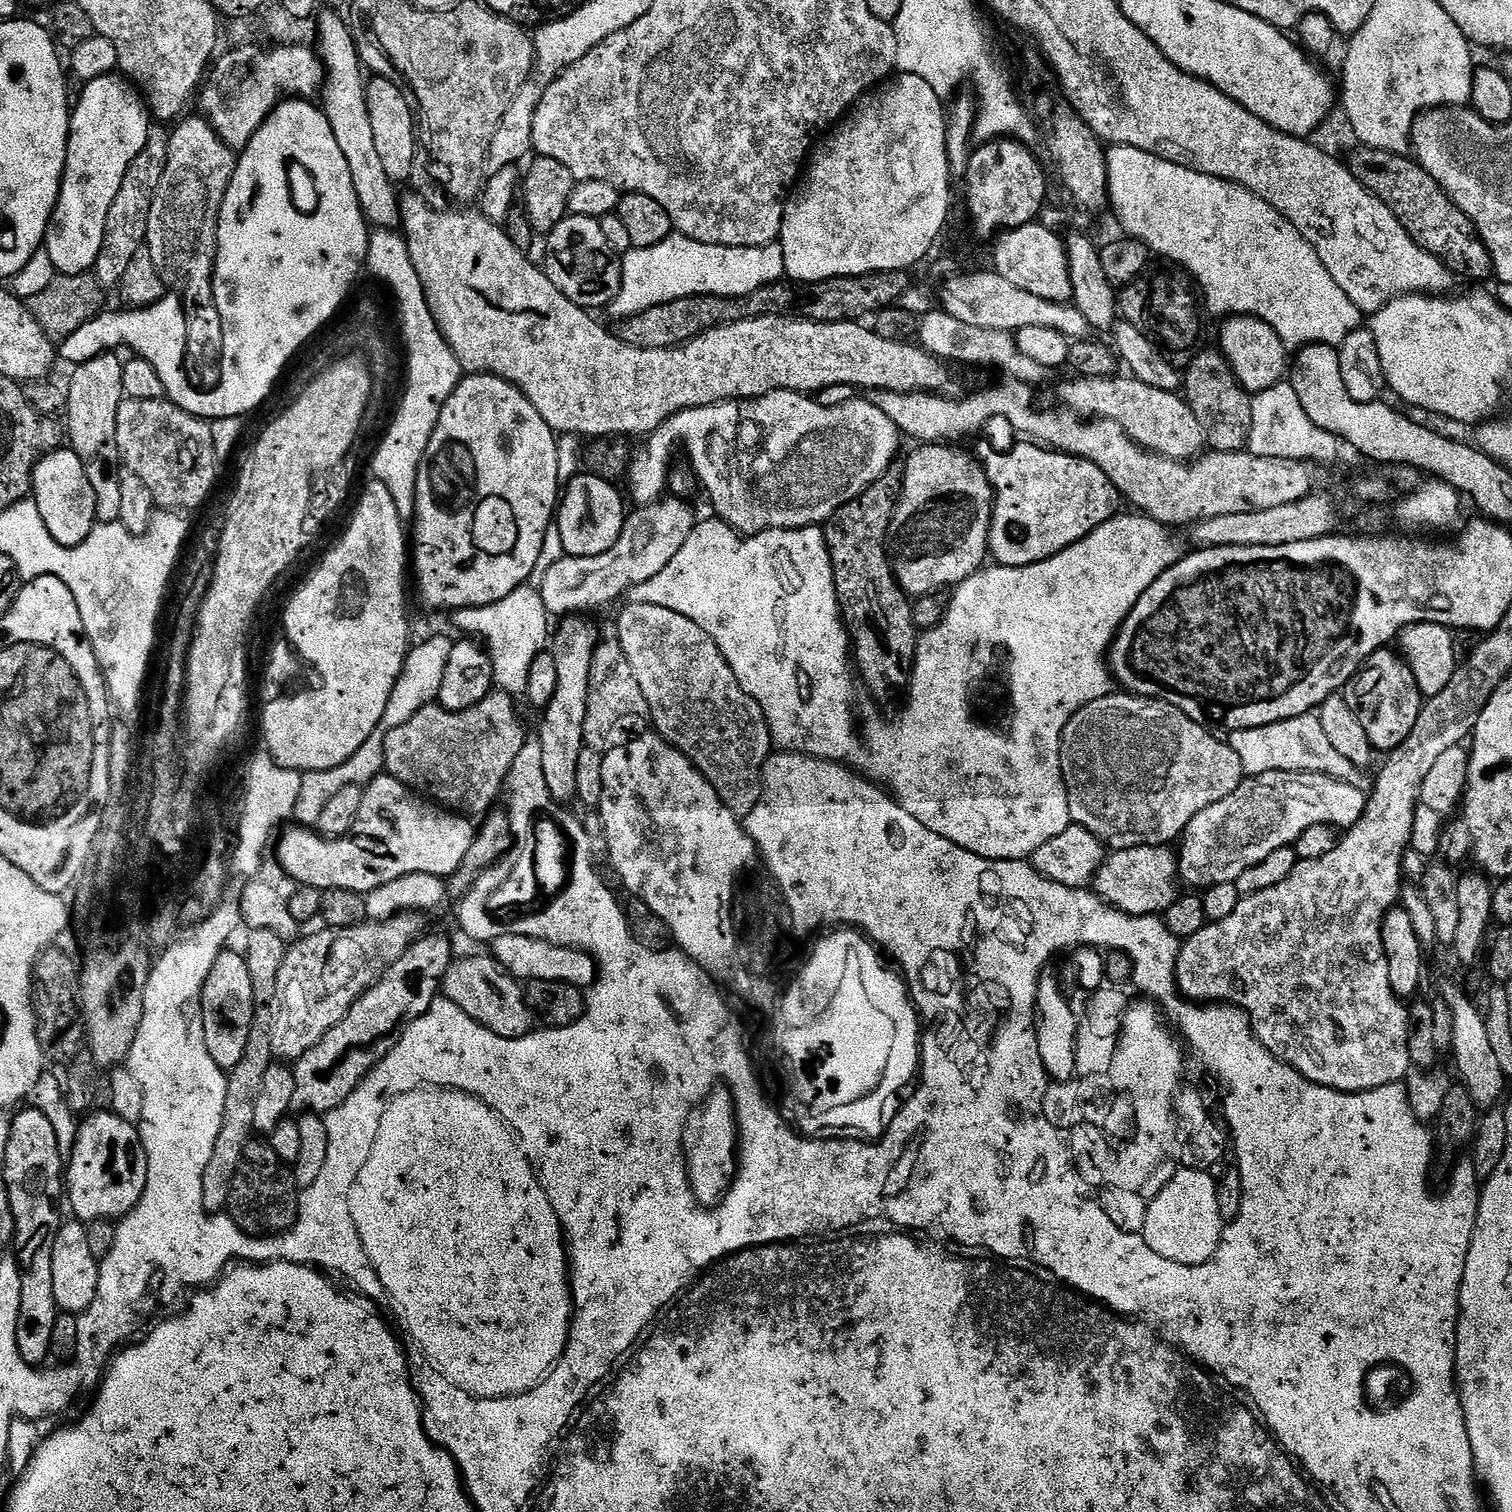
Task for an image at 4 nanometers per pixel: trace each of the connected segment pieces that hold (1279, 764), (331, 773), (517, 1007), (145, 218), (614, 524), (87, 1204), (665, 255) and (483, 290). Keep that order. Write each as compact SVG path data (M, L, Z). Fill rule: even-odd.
M1316 714L1290 718L1261 728L1243 728L1241 732L1231 733L1230 743L1234 754L1242 758L1242 766L1248 776L1267 772L1322 772L1355 788L1364 788L1366 784L1365 769L1356 768L1349 759L1334 750Z
M432 636L429 640L424 640L421 644L413 643L408 650L408 656L405 658L405 664L398 674L397 682L390 693L390 700L386 705L386 712L378 722L378 726L370 734L368 740L354 755L345 763L334 769L326 769L321 772L306 772L302 775L302 790L298 792L298 802L294 813L294 820L300 826L316 826L320 823L320 815L326 806L326 802L330 802L330 798L334 798L334 794L338 794L338 790L346 790L346 786L354 786L355 784L367 786L372 783L373 779L381 775L384 768L383 760L383 742L384 739L395 727L403 726L410 718L414 718L416 714L426 706L437 703L442 690L442 678L446 675L446 662L450 659L450 650L452 649L454 640L448 636Z
M490 954L453 959L452 965L446 970L442 994L474 1022L498 1034L498 1038L517 1040L534 1031L534 1013L521 981L502 970L500 963Z
M149 127L146 146L142 146L138 158L130 162L126 178L122 178L118 198L114 198L114 206L110 206L110 214L106 218L106 238L102 242L102 250L98 250L98 262L94 269L97 282L106 290L119 289L130 262L134 262L134 254L146 247L150 206L154 206L156 201L156 191L162 182L162 174L166 174L166 158L170 154L169 135L167 127Z
M577 474L571 480L567 481L566 487L562 492L562 499L558 504L558 511L554 517L554 523L558 526L558 530L561 531L562 538L562 546L564 547L565 553L570 556L597 556L598 554L606 554L616 542L618 542L618 538L622 534L622 530L624 529L624 521L626 519L626 511L624 512L624 500L625 497L622 495L620 497L620 492L616 489L617 485L613 483L613 481L605 480L603 476L598 476L595 474L587 474L588 476L584 476L584 474Z
M111 1110L98 1111L93 1111L77 1130L72 1159L66 1164L66 1200L72 1203L71 1215L81 1222L116 1222L133 1212L142 1198L148 1159L137 1125L123 1121Z
M673 234L653 248L632 248L622 256L622 286L610 305L613 321L638 316L659 304L681 300L687 296L745 296L767 284L779 284L785 279L784 255L779 242L757 248L735 248L703 244L689 236Z
M400 196L400 222L402 235L408 244L410 258L414 262L414 270L418 270L418 278L422 278L424 293L428 299L428 305L432 311L432 317L436 319L436 325L440 327L440 333L450 346L450 350L456 355L456 361L461 369L468 374L483 374L486 376L497 376L506 382L513 384L542 414L542 418L552 427L557 434L567 434L579 438L596 436L592 438L624 438L629 432L632 436L647 437L664 425L674 414L678 414L687 408L706 407L711 404L720 404L729 400L755 400L758 396L765 396L771 392L799 392L801 394L819 394L823 388L830 386L850 386L854 390L890 390L891 392L931 392L933 394L944 390L951 382L952 376L949 365L943 360L937 360L929 352L912 342L890 342L882 338L871 327L860 322L842 322L841 324L823 324L803 318L791 316L771 316L770 318L754 318L734 322L734 326L722 326L718 330L710 330L698 338L688 340L679 348L639 348L630 346L621 340L615 331L607 332L593 313L587 308L580 308L550 278L544 273L543 267L531 264L527 260L526 252L519 249L507 236L505 229L492 220L487 220L479 211L472 212L469 216L463 216L460 212L435 212L420 196Z

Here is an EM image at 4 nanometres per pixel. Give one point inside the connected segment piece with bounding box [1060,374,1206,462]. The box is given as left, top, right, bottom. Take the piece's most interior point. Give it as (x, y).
(1159, 421)

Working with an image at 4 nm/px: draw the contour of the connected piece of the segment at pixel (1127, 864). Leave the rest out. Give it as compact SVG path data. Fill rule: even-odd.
M1138 846L1137 848L1118 848L1107 855L1104 864L1097 870L1094 891L1106 904L1122 910L1131 916L1154 916L1163 914L1175 902L1178 889L1178 856L1168 846Z

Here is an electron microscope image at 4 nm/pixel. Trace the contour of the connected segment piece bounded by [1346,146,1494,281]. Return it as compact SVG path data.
M1356 146L1352 157L1346 160L1348 168L1366 186L1371 196L1376 196L1402 222L1406 234L1418 242L1434 258L1438 258L1457 277L1465 276L1468 280L1492 280L1492 259L1488 248L1482 242L1474 222L1458 210L1458 206L1426 174L1421 164L1416 163L1411 155L1398 152L1387 152L1377 148Z

